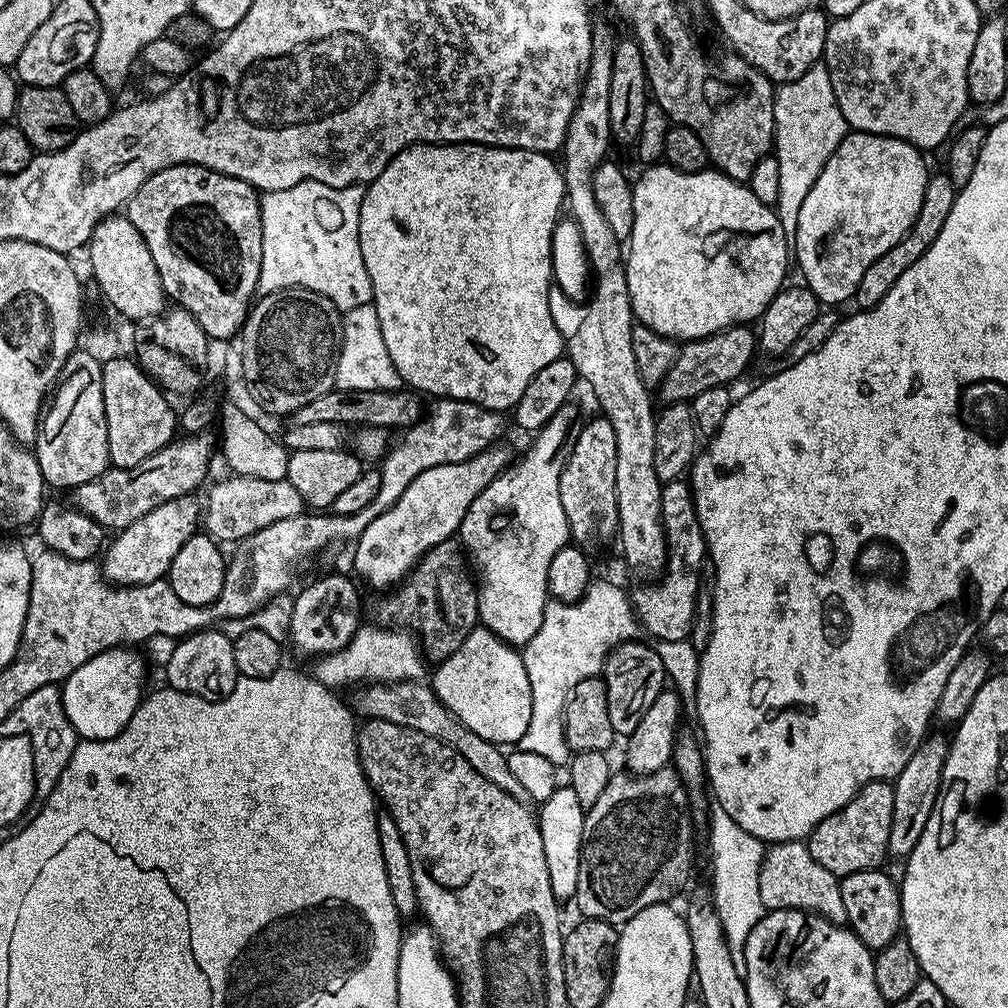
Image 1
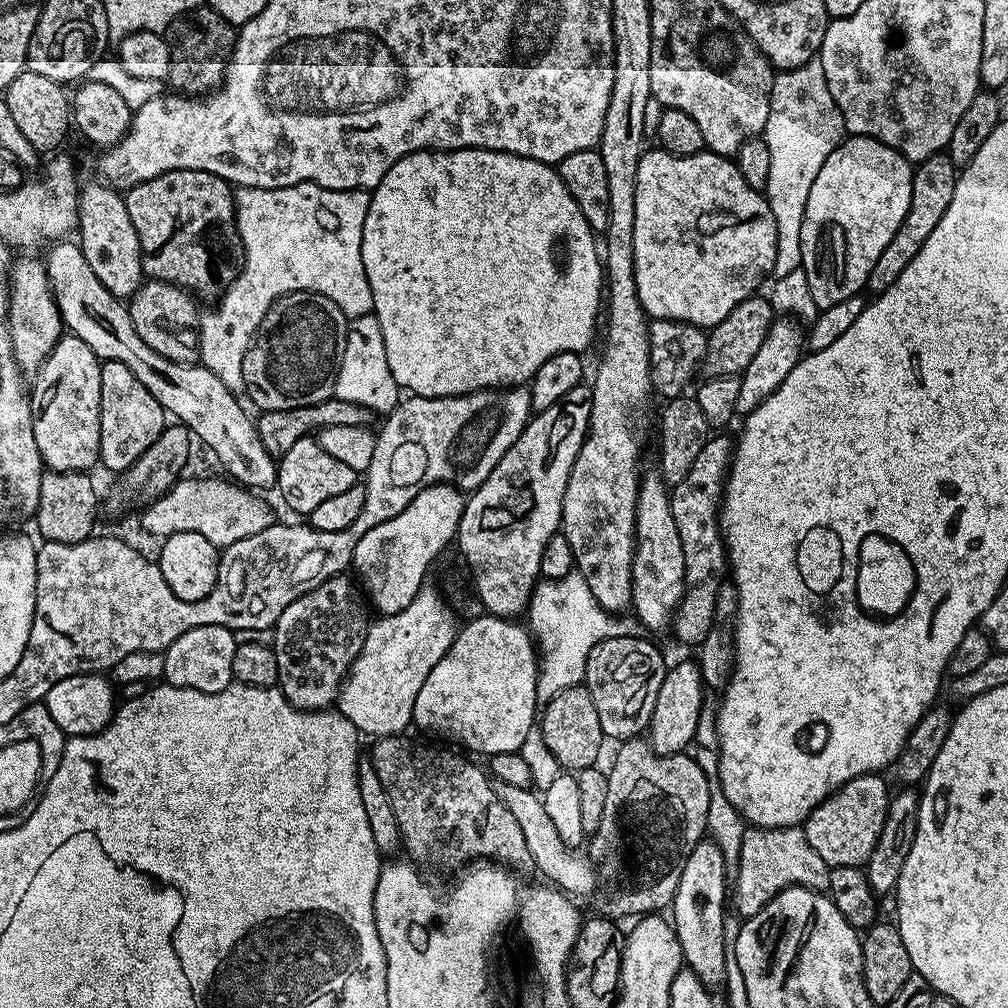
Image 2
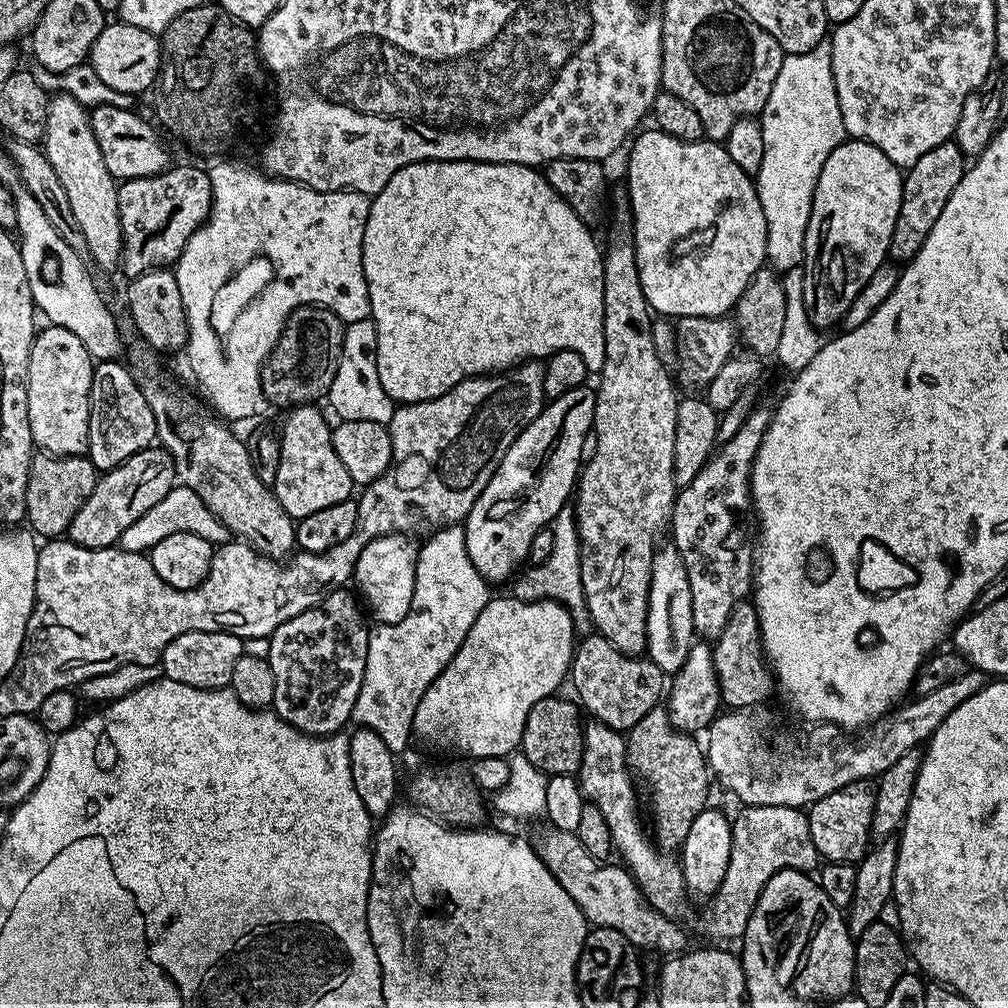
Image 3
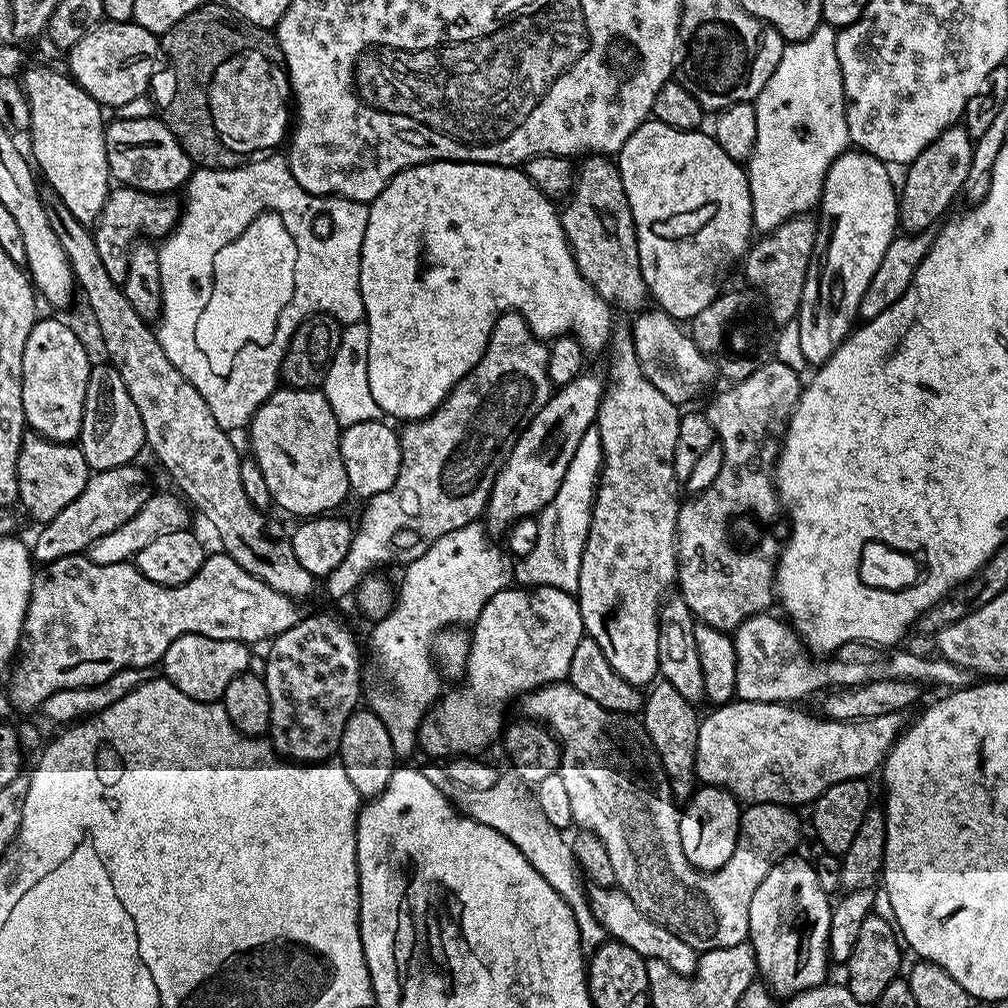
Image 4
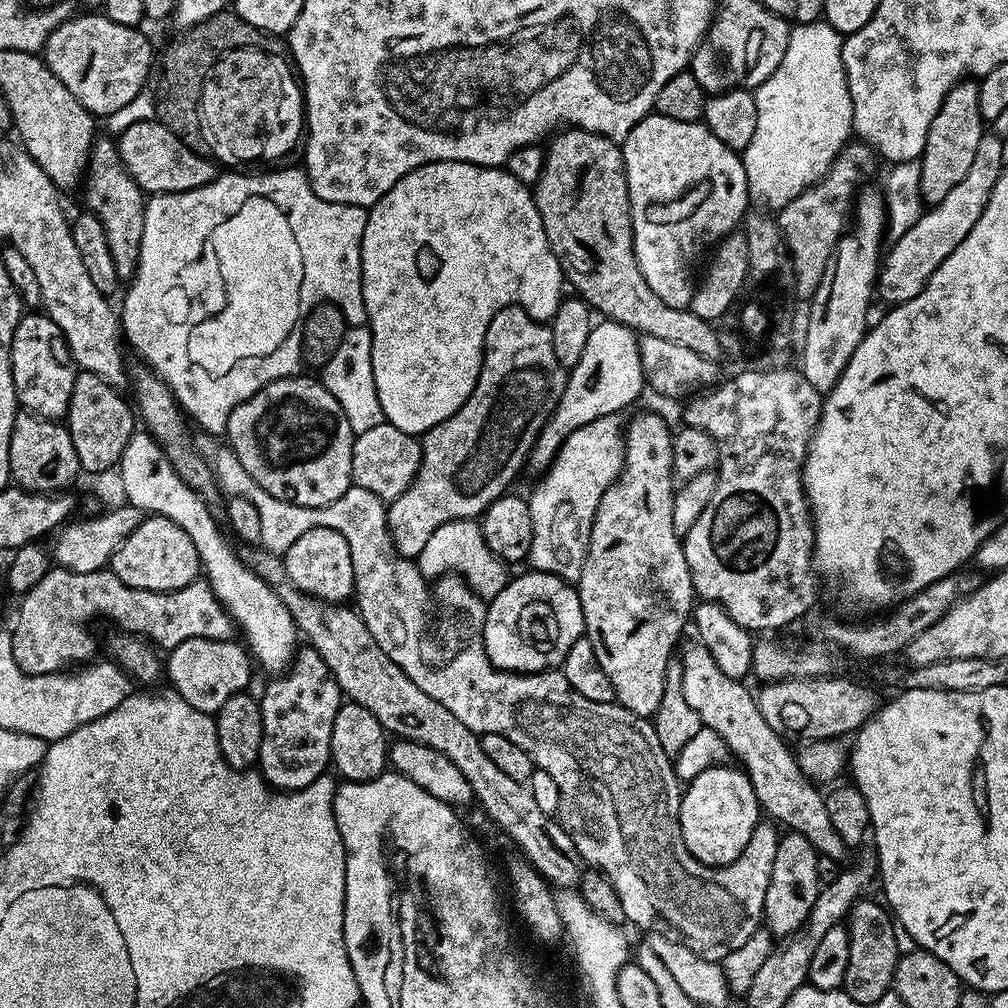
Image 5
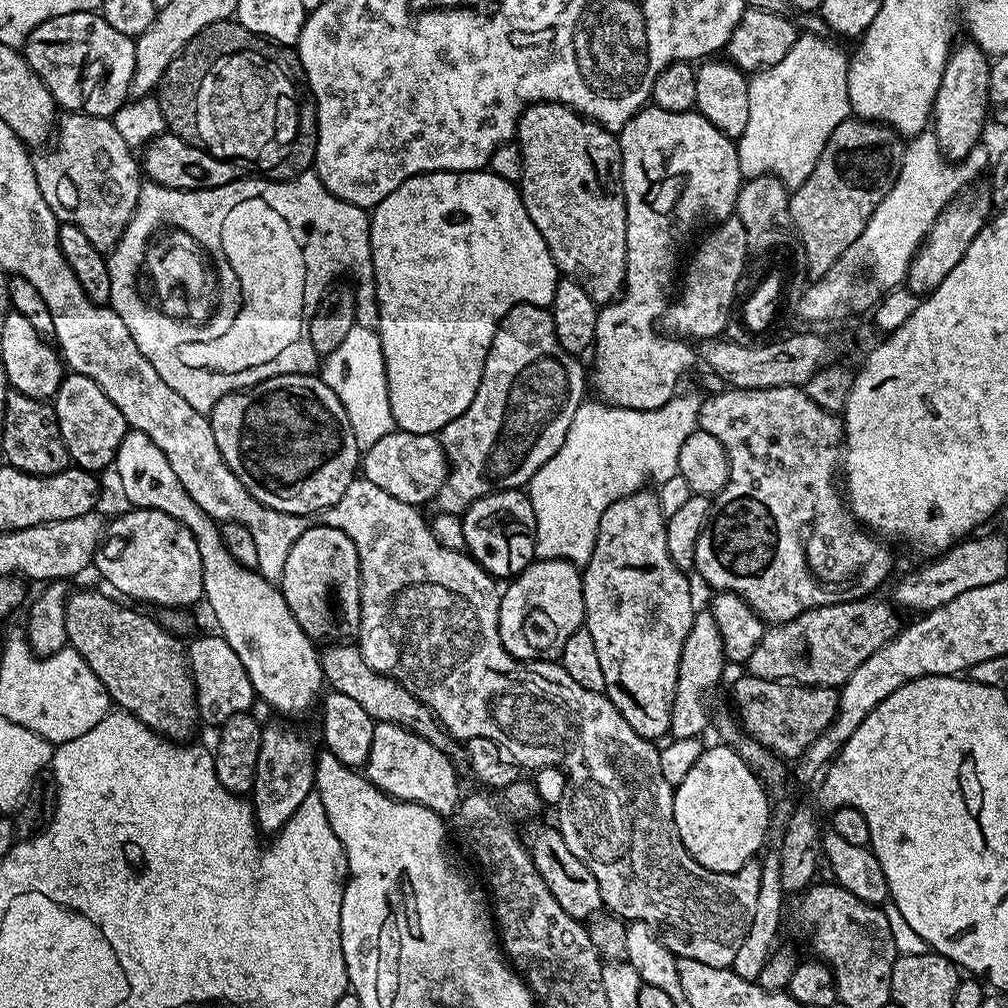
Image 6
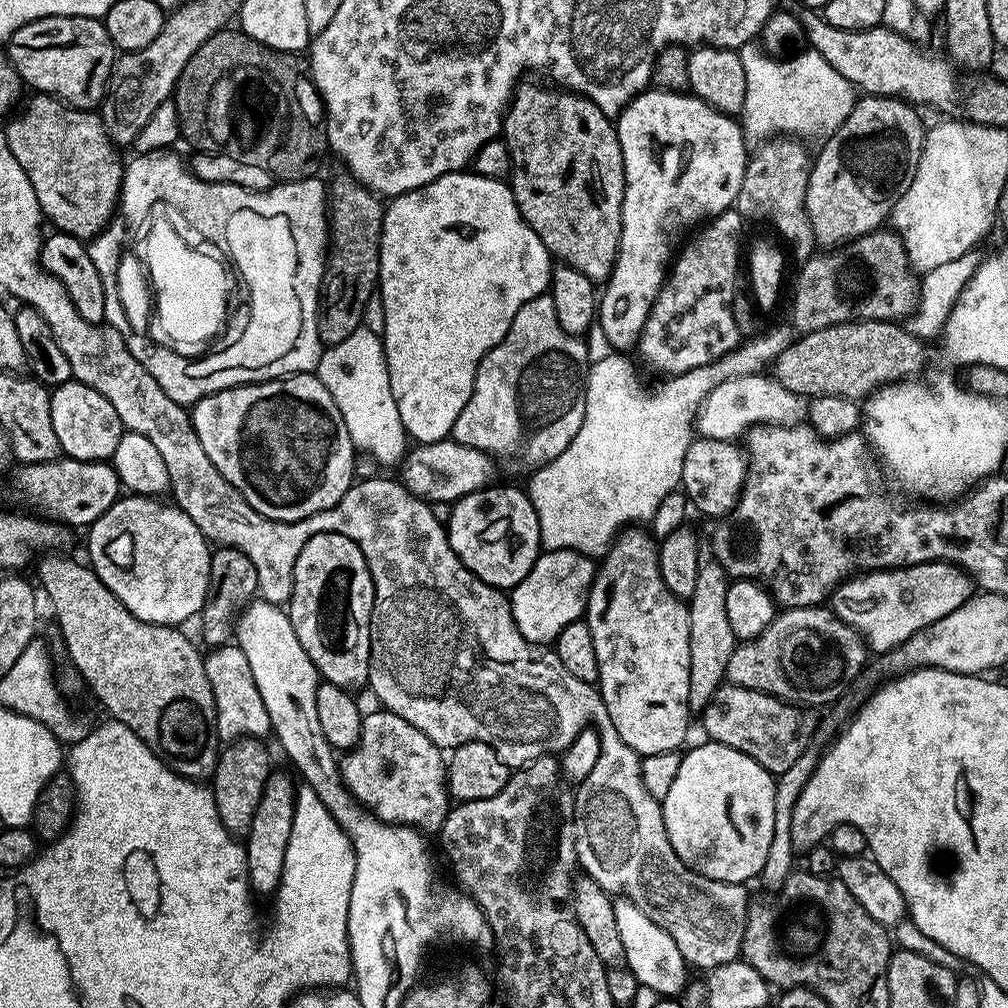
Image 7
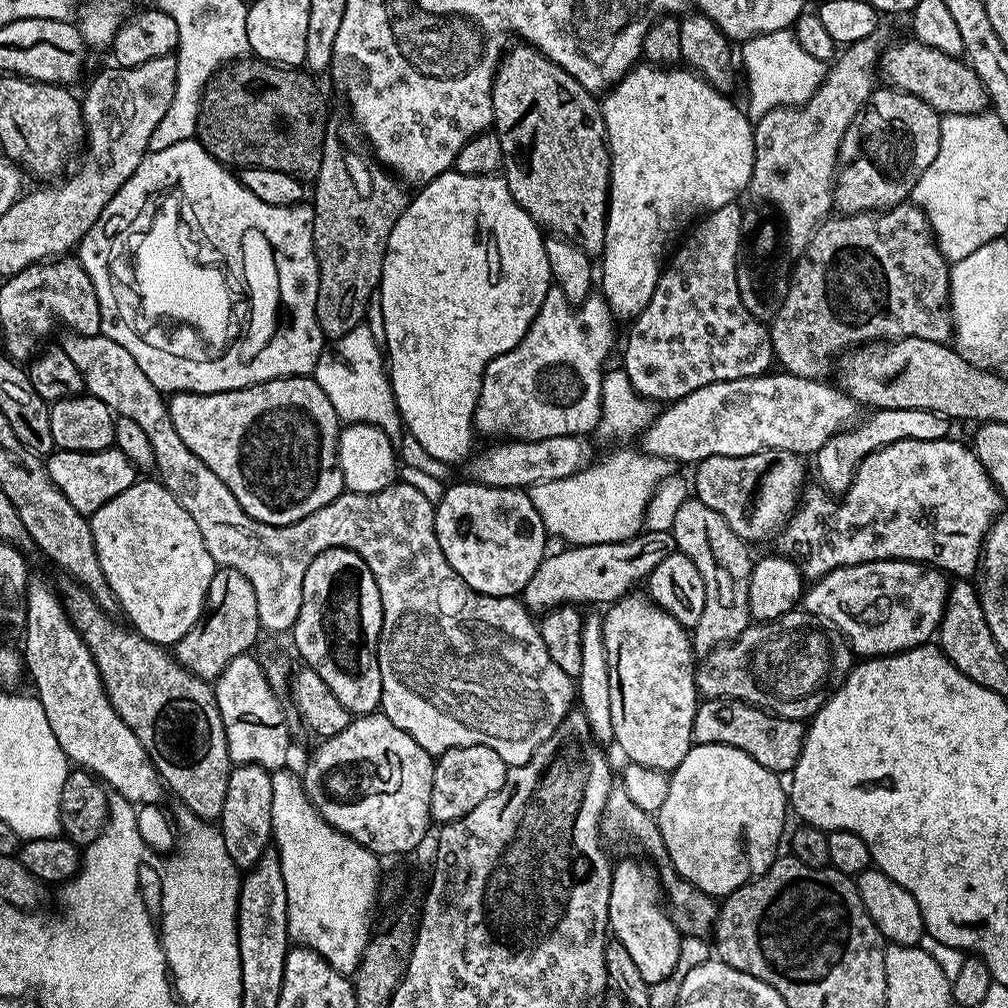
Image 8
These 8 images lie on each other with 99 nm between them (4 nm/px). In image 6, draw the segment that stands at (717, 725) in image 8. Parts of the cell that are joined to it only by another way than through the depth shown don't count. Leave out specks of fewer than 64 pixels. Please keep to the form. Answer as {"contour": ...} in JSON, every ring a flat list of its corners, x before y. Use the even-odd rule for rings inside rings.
{"contour":[[743,675,737,678,736,685,732,688,738,723,753,740,785,761,795,761,808,749,810,742,814,742,814,738,818,738,824,733,826,726,834,722,840,701,837,689]]}

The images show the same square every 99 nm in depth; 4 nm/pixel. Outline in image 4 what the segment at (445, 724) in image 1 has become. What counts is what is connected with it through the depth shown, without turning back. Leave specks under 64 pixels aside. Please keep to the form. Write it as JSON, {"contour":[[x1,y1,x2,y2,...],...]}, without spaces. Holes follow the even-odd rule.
{"contour":[[593,887,587,893,587,897,594,918,598,918,598,922,611,939,620,940,626,946,630,946,630,950,638,950,638,954,647,961,666,962,666,966,670,966,670,970,683,976,690,976,695,972,698,959,696,949,686,946,686,942,682,942,682,938,678,938,678,934,670,934,670,930,666,930,666,926,662,926,651,920,646,914,642,914,642,910,638,910,638,906,634,906,634,902,630,902,630,898,620,888]]}

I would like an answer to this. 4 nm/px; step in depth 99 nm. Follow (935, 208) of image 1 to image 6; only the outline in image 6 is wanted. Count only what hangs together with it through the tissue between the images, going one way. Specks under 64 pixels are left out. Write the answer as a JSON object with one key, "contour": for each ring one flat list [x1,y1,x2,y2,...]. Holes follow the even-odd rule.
{"contour":[[975,42,957,43,946,62,942,86,938,86,934,109,934,133,940,143,943,155,948,160,964,160,981,143,984,119,990,116,990,70,992,65,988,53,983,52]]}

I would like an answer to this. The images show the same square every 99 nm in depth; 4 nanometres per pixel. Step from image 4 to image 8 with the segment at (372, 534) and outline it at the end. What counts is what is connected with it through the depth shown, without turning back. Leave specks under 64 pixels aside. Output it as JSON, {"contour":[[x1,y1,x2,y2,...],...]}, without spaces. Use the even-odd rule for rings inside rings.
{"contour":[[549,288,522,342,486,366,472,419,475,431,498,436,494,438,514,434,518,440,595,433,600,423,604,363,616,340,612,323,614,317,603,295,590,295,574,305,560,288]]}

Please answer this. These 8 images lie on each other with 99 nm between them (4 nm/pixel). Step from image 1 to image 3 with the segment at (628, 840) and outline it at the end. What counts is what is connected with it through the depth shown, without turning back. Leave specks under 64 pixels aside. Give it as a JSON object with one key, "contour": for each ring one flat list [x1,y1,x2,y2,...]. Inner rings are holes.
{"contour":[[657,706,654,710,650,710,650,714,644,715,626,733,628,767,639,779,641,776,648,783,648,792,652,795,652,824,650,820,650,828,654,833,655,843,664,850,679,850,684,845,686,834,690,834,690,822,694,822,694,818,698,818,700,811,709,803,710,771,708,761,701,741,699,744,696,740,699,739,695,735,679,732,672,725,667,707,664,706]]}

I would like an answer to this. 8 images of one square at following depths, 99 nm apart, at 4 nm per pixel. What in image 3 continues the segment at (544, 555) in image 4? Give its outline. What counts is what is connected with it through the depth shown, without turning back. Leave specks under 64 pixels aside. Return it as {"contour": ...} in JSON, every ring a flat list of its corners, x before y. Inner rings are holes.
{"contour":[[565,506,552,519,550,525,554,534,554,550,550,558,541,564,532,564,529,572,510,588,511,595,518,600,553,600,572,614,573,621,588,620,588,609,584,606,584,591,580,577,580,535,576,529,576,517,571,507]]}

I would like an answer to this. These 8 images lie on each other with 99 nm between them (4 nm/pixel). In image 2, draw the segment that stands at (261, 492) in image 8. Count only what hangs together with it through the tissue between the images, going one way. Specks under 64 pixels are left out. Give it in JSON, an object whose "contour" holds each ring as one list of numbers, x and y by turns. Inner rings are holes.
{"contour":[[311,435,294,442,294,446,290,446,290,450,286,450,286,454,278,460,276,484,278,489,280,488,281,498,288,503,288,508,292,512,301,512,301,514,313,512,320,503,335,498,337,494,343,494,356,483,358,483,358,473,350,470,346,462,338,462,338,458,330,458,330,454,322,450,319,439]]}

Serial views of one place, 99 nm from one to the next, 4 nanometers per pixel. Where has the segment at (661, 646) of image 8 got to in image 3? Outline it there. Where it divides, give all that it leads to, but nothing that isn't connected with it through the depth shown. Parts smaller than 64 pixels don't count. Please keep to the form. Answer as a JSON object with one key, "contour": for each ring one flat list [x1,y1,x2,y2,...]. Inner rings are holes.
{"contour":[[627,187,611,189,610,208,612,204,612,233,608,236,608,248,603,249,604,254,604,289,602,290,602,306,604,307,604,337,606,338,606,362,598,373,600,388,595,389,596,413,592,419,594,429,594,444,596,449,591,449,590,455,583,461,580,475,574,489,574,515,576,517,576,529,580,535,580,577,582,578,582,590,584,591,584,606,588,609,588,620,593,624,599,635,606,637,619,652,628,656,639,656,646,649,646,610,648,609,648,595,650,594,650,566,658,547,660,535,665,535,672,518,672,503,676,501,677,487,674,482,674,426,678,418,677,385,668,377,669,369,660,360,654,346,654,336,651,333,654,321,653,314,648,313,650,296,645,285,640,283,638,274,638,262,636,261,636,242,632,238,632,203,628,197]]}

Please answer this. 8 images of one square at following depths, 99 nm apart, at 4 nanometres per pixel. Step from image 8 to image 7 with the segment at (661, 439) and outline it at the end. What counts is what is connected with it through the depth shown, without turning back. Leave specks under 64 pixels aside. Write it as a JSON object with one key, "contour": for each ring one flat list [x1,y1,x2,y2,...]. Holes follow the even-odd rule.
{"contour":[[771,375,735,376,710,390,696,414,694,428,700,436,736,442,758,424,799,424,807,414,805,397,791,392]]}

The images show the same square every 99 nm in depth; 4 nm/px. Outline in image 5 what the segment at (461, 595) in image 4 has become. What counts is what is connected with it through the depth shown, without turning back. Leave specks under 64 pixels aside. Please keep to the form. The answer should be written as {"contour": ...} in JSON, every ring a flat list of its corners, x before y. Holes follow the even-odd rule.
{"contour":[[474,518,456,519,438,527,423,546,422,554,416,561,421,574,427,579,434,580,448,573,464,577,469,588,486,602,500,594,510,579,505,561,498,559,486,546,483,527]]}

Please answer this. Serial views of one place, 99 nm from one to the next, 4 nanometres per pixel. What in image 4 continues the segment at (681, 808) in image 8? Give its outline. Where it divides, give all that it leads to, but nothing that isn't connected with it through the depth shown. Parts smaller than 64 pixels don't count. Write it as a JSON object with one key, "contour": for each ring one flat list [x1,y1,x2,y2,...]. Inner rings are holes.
{"contour":[[704,786,692,793,686,807,680,813,682,850,701,872,716,872,730,862,730,854,734,854,740,833,742,804,724,788]]}

